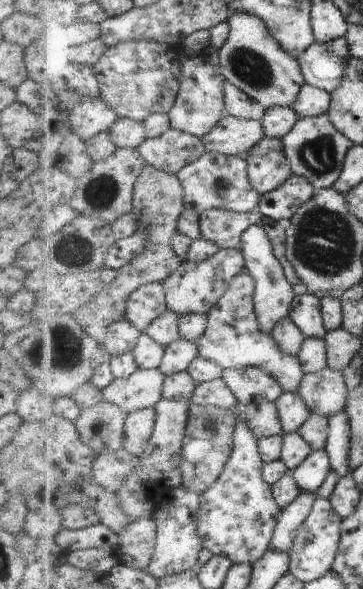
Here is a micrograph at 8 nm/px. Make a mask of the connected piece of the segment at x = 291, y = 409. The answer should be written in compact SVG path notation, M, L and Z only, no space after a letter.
M285 392L277 402L284 425L284 435L299 432L300 428L312 418L313 412L299 392Z

